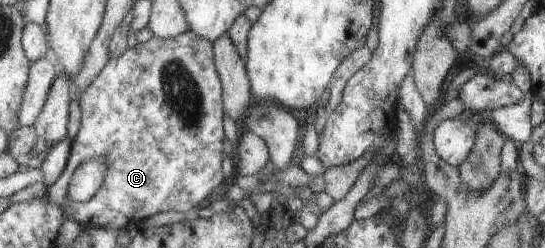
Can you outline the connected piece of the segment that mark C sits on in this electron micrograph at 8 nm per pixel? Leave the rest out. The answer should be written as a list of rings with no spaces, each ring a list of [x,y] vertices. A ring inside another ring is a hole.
[[[185,32],[181,36],[169,38],[169,40],[161,40],[152,37],[148,42],[138,43],[134,48],[127,48],[118,58],[110,58],[107,65],[101,70],[101,73],[89,84],[87,90],[81,94],[80,106],[82,111],[81,128],[79,134],[75,136],[71,146],[71,153],[63,173],[49,188],[47,188],[47,196],[53,204],[59,204],[65,212],[65,218],[77,222],[81,227],[93,228],[130,228],[135,222],[141,222],[151,218],[152,216],[162,212],[183,212],[186,213],[192,208],[197,208],[205,198],[208,198],[221,183],[226,179],[222,168],[223,141],[226,138],[224,133],[224,108],[223,108],[223,90],[219,74],[215,68],[214,62],[214,46],[209,40],[197,36],[195,32]],[[101,156],[103,160],[107,160],[107,174],[105,180],[99,188],[99,192],[88,202],[72,202],[69,200],[68,189],[73,177],[73,172],[89,158]]]

